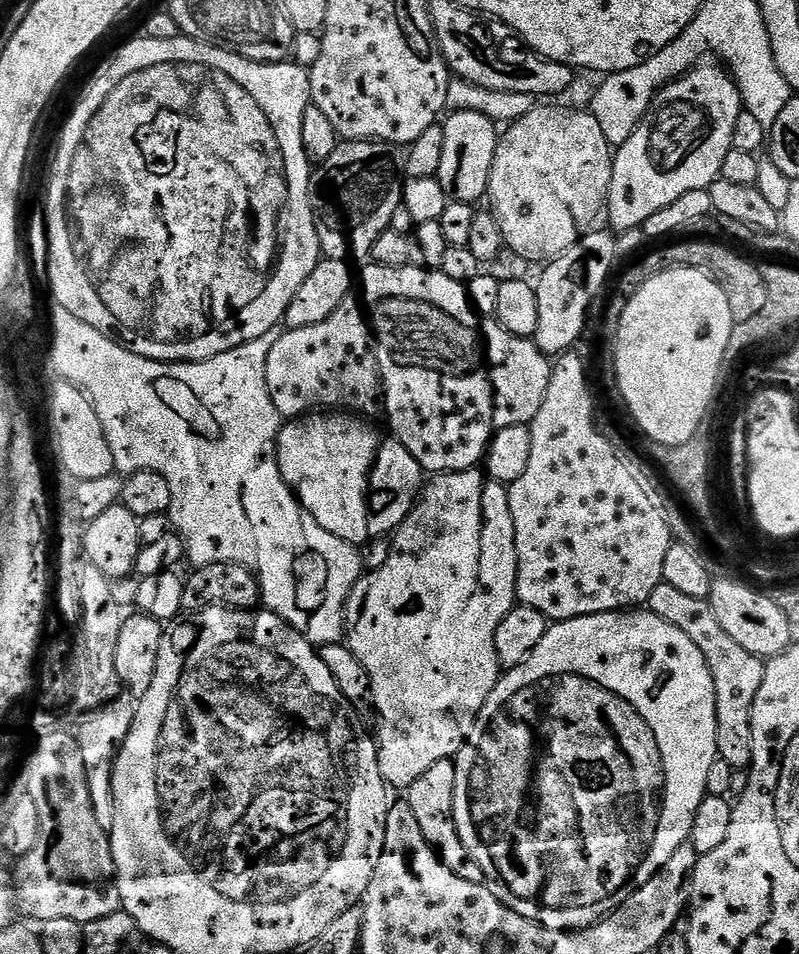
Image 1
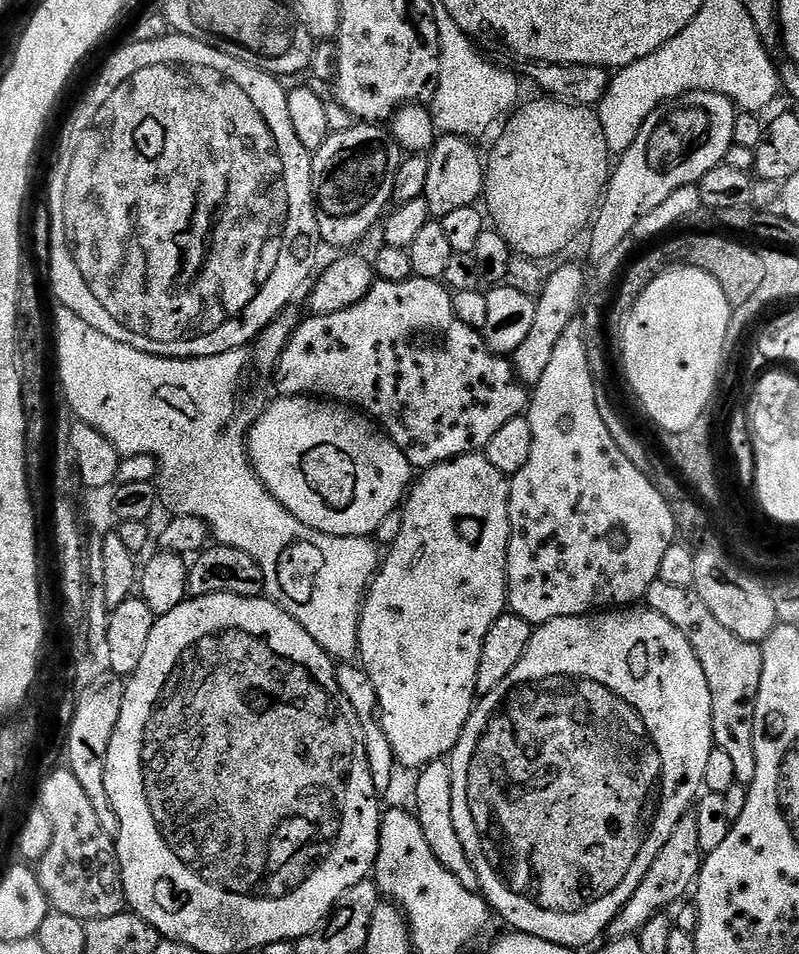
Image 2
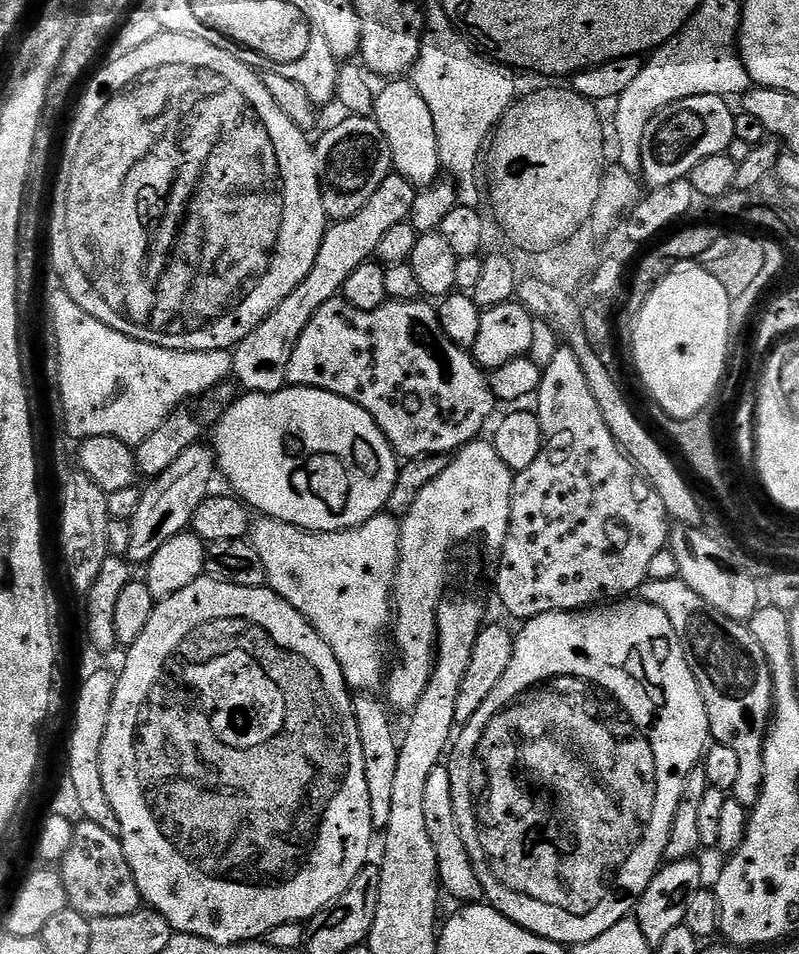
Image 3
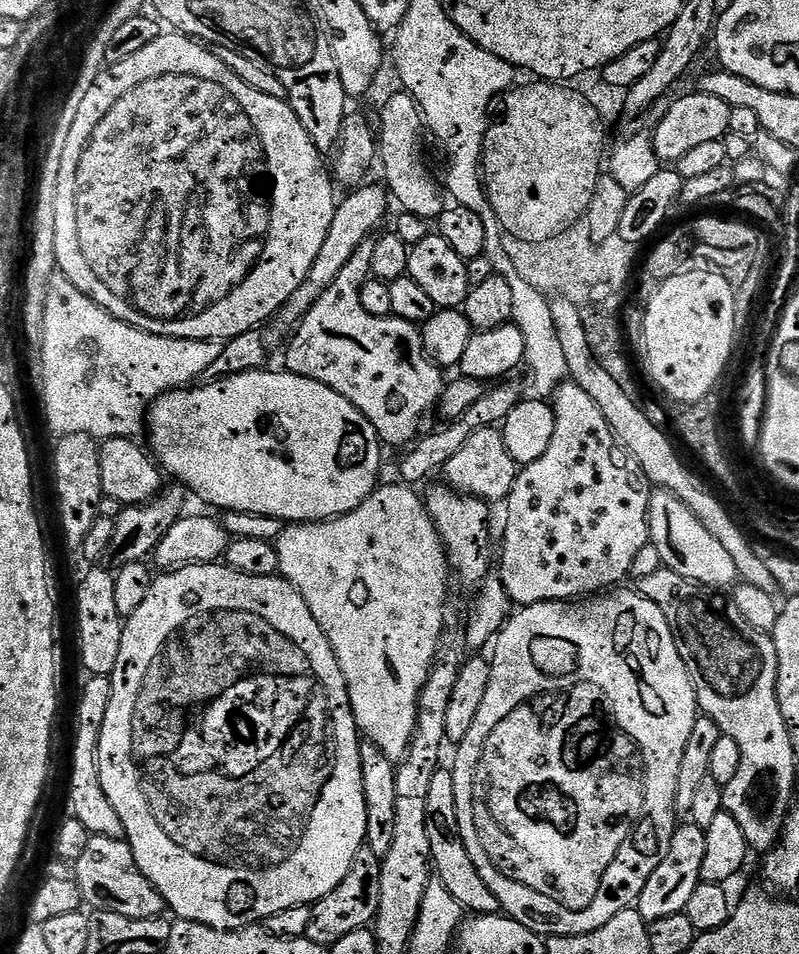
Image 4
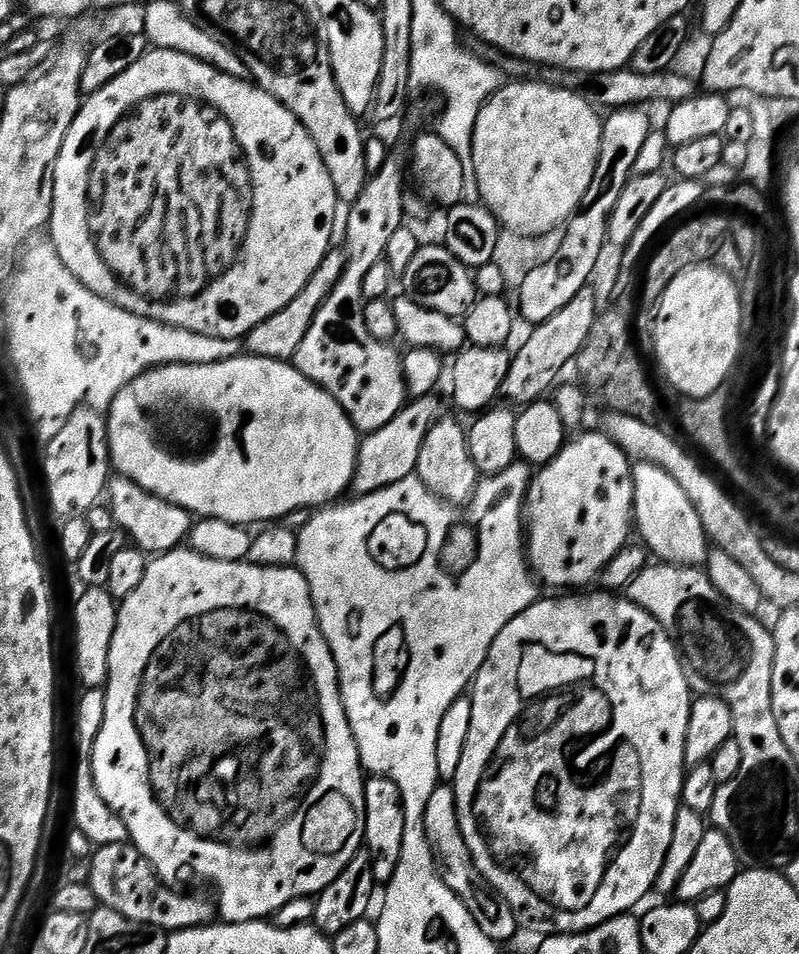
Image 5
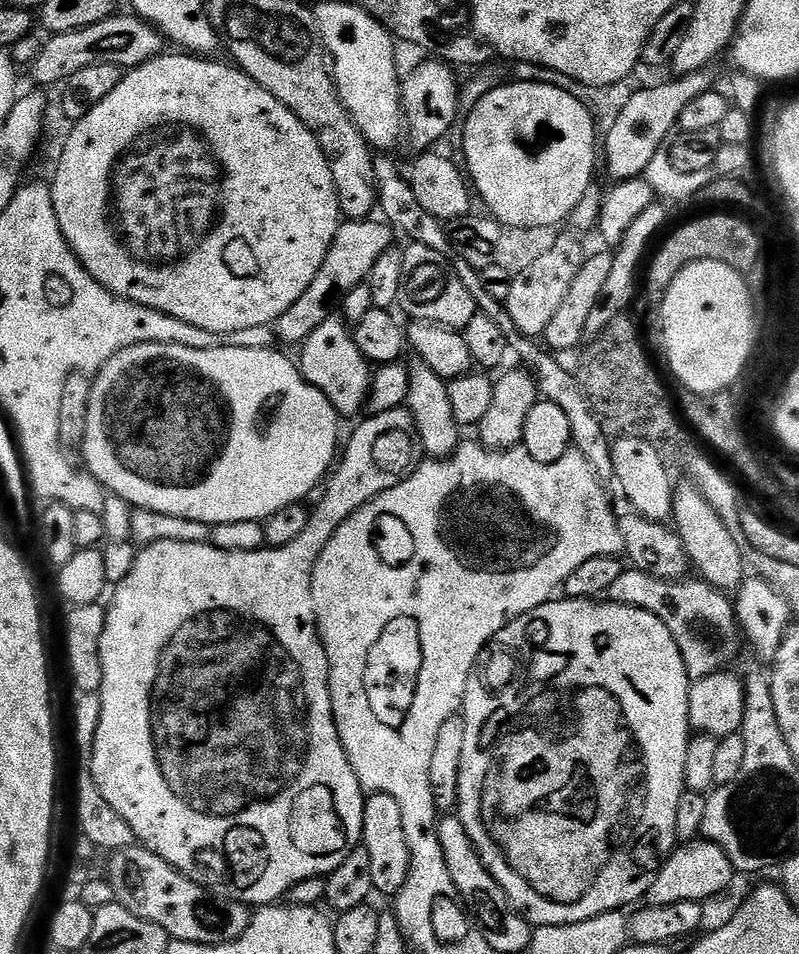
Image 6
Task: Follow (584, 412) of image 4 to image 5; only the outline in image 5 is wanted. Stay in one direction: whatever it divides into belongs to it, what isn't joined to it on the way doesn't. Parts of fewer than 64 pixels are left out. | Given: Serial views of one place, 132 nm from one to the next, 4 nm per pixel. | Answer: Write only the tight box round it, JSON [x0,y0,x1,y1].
[522,431,634,590]

